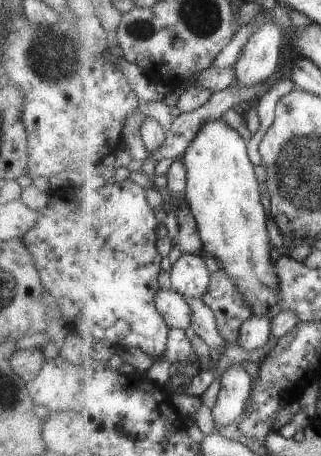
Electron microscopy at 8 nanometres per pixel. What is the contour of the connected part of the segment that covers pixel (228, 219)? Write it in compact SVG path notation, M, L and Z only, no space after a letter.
M225 119L208 120L198 132L189 150L183 156L187 165L189 184L185 194L187 203L198 220L200 235L205 248L211 256L222 263L225 269L240 286L250 305L254 308L254 314L268 314L272 319L282 312L281 277L278 275L276 263L271 261L271 237L269 237L269 217L263 205L263 191L261 181L257 175L257 167L249 157L249 145L247 139Z

